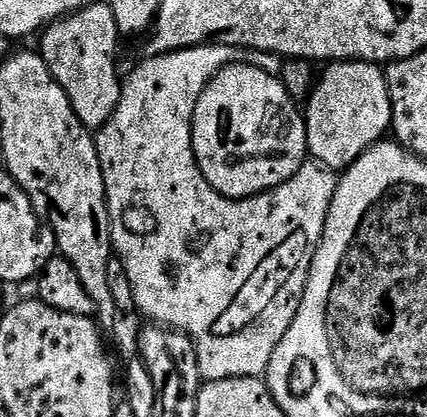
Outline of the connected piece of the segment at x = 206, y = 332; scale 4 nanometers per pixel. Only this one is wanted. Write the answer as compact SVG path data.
M218 43L194 45L188 49L178 49L172 53L147 57L128 77L126 74L125 80L122 82L123 94L117 103L117 111L113 111L109 123L105 123L103 128L94 134L105 191L107 192L107 209L111 213L113 253L114 256L121 259L121 263L129 275L129 283L133 283L133 299L136 310L140 314L143 312L147 316L148 322L178 329L180 333L187 334L194 341L199 360L199 376L204 382L233 379L234 377L263 377L266 374L269 363L273 359L273 353L277 351L281 339L285 339L285 331L289 331L289 327L301 307L301 299L305 295L305 287L311 274L311 264L315 258L319 240L325 231L329 207L337 184L336 170L328 169L327 166L319 164L314 159L304 161L302 167L285 183L281 183L264 193L259 193L255 197L242 199L222 197L207 182L205 175L199 170L199 164L193 151L191 120L195 114L195 104L199 96L205 91L205 87L222 69L240 63L252 65L266 73L279 75L282 74L285 61L277 53L266 53L260 49L240 49L237 45L220 45Z

